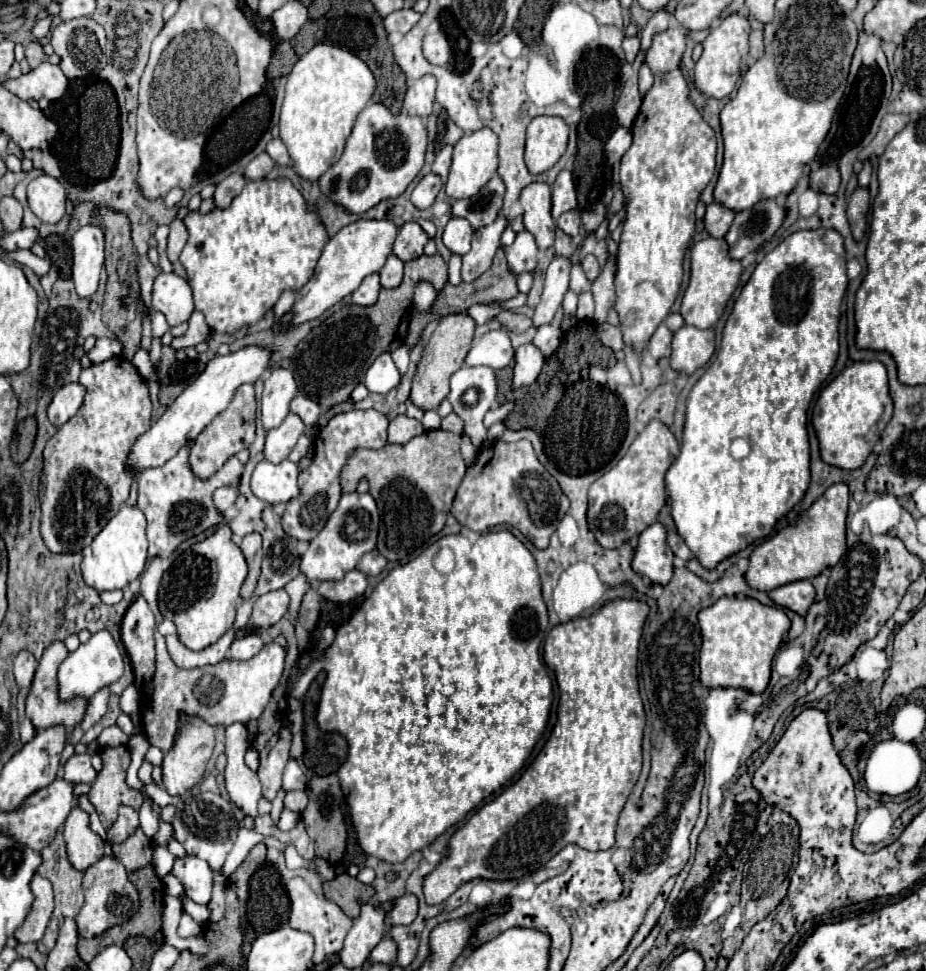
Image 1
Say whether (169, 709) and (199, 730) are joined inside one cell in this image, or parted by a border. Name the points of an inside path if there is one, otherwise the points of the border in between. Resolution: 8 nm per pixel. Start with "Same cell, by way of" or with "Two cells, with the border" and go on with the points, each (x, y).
Two cells, with the border (164, 754), (173, 746), (176, 732), (178, 732), (180, 716), (183, 713), (190, 716), (199, 716), (215, 727)

